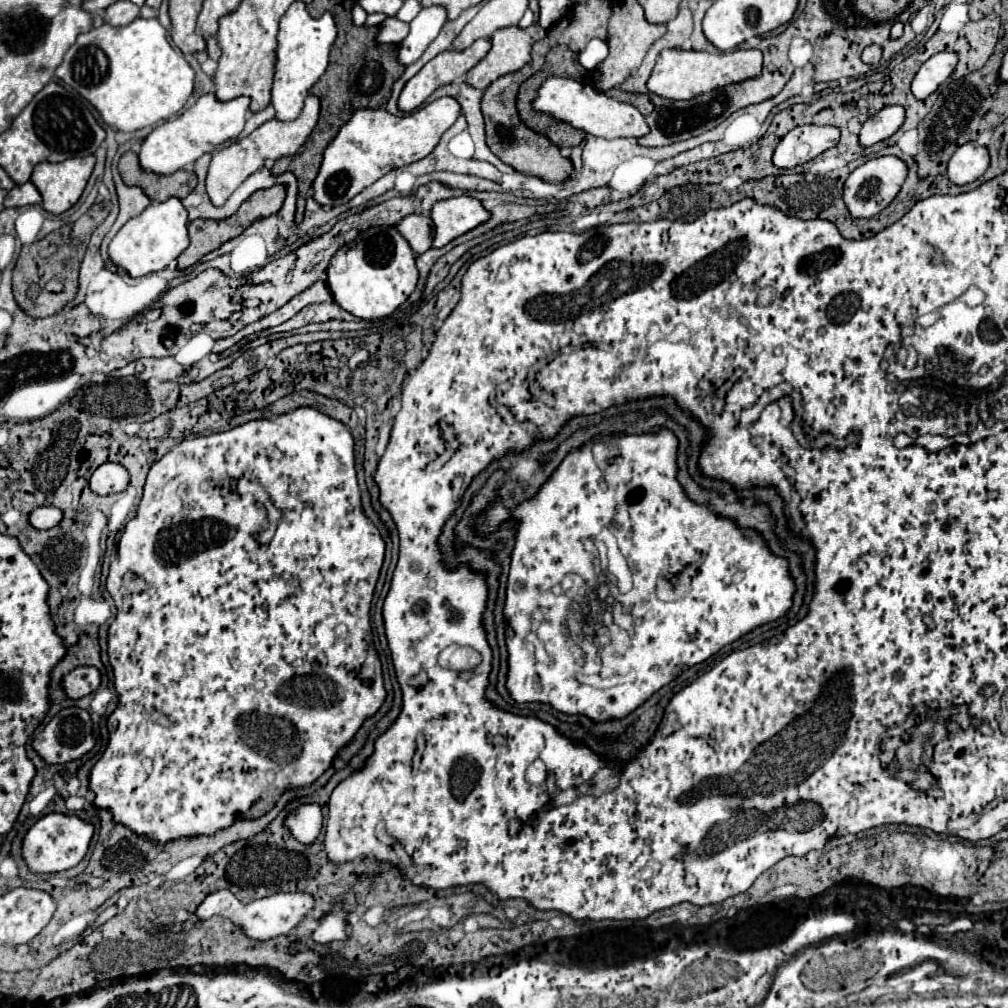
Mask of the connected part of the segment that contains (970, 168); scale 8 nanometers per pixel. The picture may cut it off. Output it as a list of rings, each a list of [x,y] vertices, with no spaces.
[[[976,142],[962,144],[948,162],[948,178],[952,184],[964,186],[978,180],[988,168],[988,150]]]

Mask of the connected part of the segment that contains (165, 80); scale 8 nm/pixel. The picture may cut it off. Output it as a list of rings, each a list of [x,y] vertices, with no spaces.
[[[136,18],[122,28],[102,24],[100,28],[80,34],[64,54],[64,62],[56,68],[56,76],[80,92],[100,112],[106,124],[124,132],[134,132],[164,118],[176,116],[184,108],[194,86],[194,70],[184,60],[184,54],[176,48],[169,31],[156,18]]]

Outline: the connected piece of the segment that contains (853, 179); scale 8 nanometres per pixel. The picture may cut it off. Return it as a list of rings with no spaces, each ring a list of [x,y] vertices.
[[[882,156],[868,160],[866,164],[858,166],[844,182],[844,194],[842,200],[850,212],[852,218],[872,218],[878,212],[882,212],[900,192],[900,186],[906,178],[906,164],[896,156]]]

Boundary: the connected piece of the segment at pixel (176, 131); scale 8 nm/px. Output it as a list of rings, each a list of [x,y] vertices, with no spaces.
[[[204,94],[190,106],[184,114],[176,116],[172,122],[164,122],[156,126],[144,140],[140,148],[140,164],[148,172],[156,174],[174,174],[176,170],[194,164],[204,152],[212,152],[216,146],[224,144],[226,140],[238,138],[246,124],[246,114],[250,108],[248,96],[238,96],[228,102],[220,102],[214,94]]]

